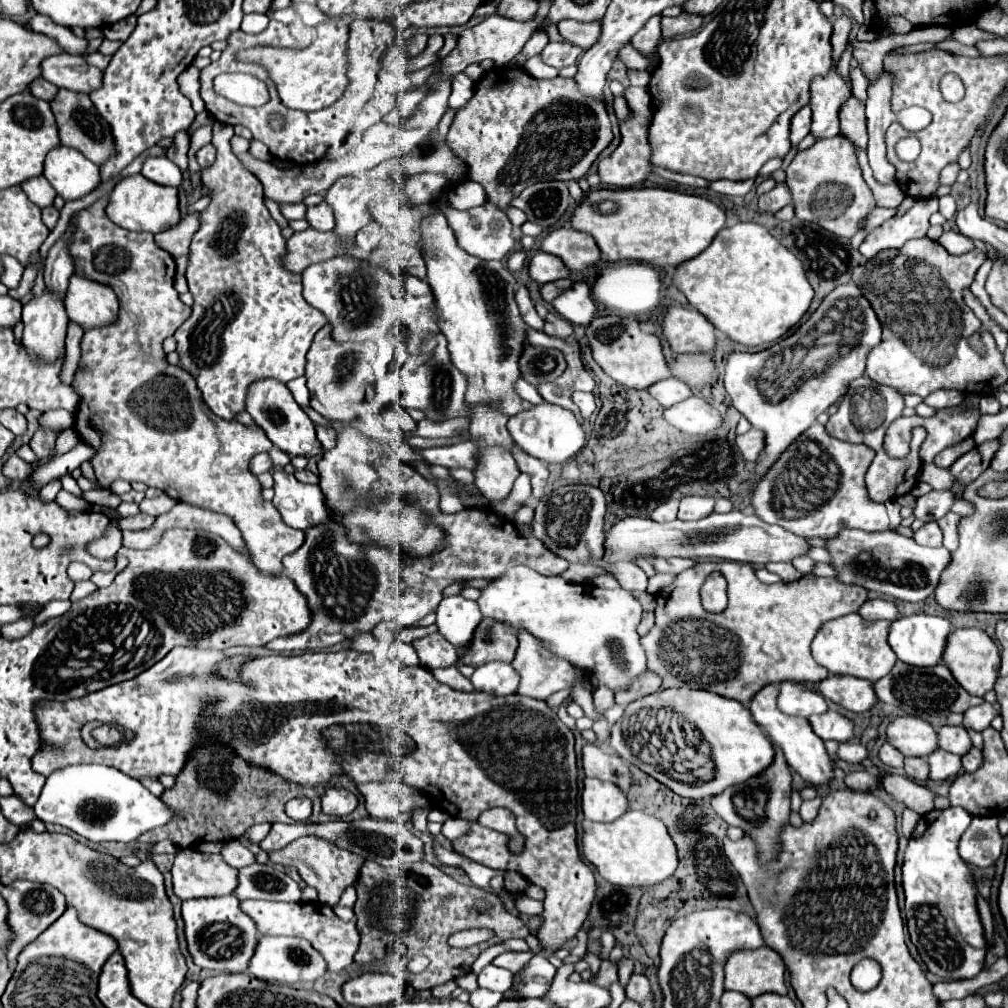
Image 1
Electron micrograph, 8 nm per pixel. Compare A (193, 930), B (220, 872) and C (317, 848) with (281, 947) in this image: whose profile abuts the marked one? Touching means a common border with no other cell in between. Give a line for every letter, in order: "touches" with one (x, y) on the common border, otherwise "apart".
A: touches (252, 954)
B: apart
C: apart

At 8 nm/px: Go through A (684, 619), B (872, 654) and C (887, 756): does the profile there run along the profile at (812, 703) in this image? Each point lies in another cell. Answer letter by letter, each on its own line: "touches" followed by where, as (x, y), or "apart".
A: touches (792, 680)
B: apart
C: apart

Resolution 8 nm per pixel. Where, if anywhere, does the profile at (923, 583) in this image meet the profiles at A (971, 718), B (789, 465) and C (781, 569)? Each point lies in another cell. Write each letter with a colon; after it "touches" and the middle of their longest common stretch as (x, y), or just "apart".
A: apart
B: touches (856, 528)
C: apart

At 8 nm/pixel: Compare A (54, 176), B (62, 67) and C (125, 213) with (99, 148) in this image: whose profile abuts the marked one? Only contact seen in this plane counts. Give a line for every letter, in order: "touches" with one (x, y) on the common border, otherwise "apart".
A: touches (81, 153)
B: touches (72, 91)
C: apart

